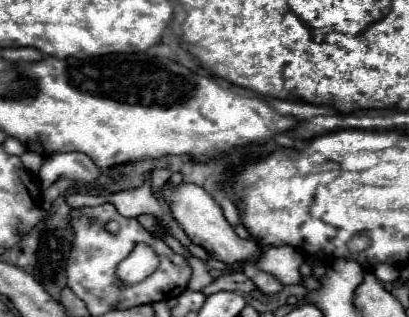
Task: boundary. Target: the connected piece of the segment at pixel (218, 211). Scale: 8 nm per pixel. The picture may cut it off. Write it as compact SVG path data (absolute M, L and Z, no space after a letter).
M166 182L160 190L158 190L158 194L162 196L162 200L164 200L164 204L168 206L168 210L170 210L170 214L174 216L174 220L182 226L182 230L186 232L186 236L194 242L194 244L198 244L198 246L202 246L208 254L210 254L210 258L214 258L214 260L222 260L222 262L226 262L226 264L244 264L246 260L254 260L258 254L260 254L260 248L252 242L252 240L242 240L242 238L238 238L236 236L236 232L234 232L234 228L228 224L228 220L224 218L224 214L222 214L222 208L214 202L214 198L204 190L204 188L200 188L200 186L196 186L196 184L178 184L178 186L174 186L174 184L170 184L170 182Z

